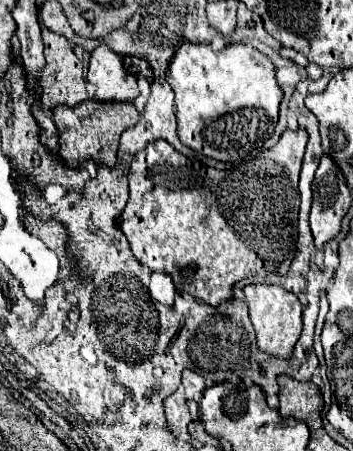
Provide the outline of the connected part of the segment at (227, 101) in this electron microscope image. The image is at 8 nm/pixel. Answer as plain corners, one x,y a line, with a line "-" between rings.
183,43
169,69
167,69
167,83
175,91
175,107
177,107
177,131
183,145
195,149
217,161
237,161
253,151
261,149
263,143
271,137
277,125
277,109
283,97
275,81
275,67
273,63
255,47
237,43
225,45
219,51
213,51
211,45
195,45

